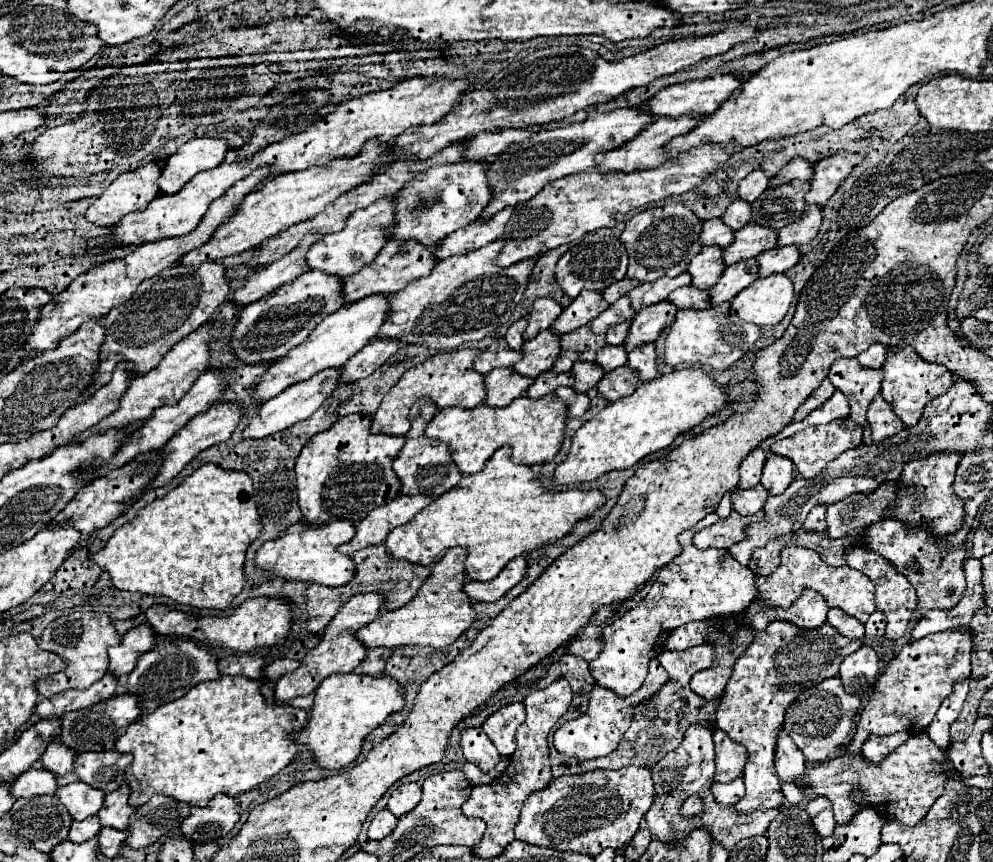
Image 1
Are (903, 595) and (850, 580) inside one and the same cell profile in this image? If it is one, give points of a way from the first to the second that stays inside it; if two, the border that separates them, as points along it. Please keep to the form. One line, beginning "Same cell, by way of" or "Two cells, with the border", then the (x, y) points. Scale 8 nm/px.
Two cells, with the border (847, 564), (852, 569), (864, 573), (874, 583), (874, 597), (877, 610)

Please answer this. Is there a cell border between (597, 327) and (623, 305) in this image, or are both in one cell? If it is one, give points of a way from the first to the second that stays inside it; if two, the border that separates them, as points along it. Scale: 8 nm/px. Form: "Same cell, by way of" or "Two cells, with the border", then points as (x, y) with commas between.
Same cell, by way of (609, 314)

